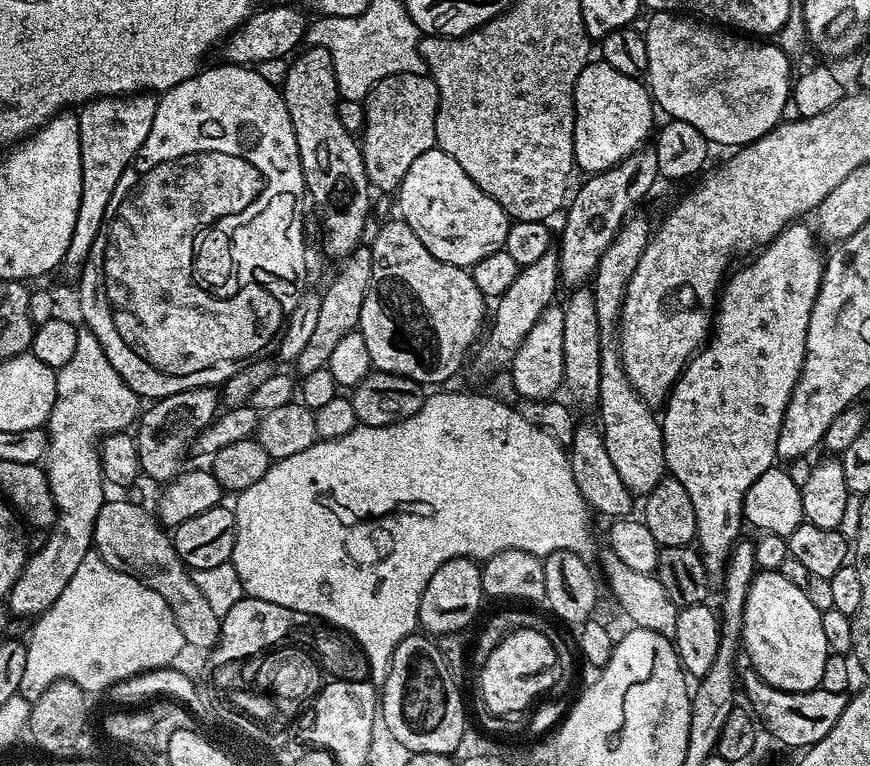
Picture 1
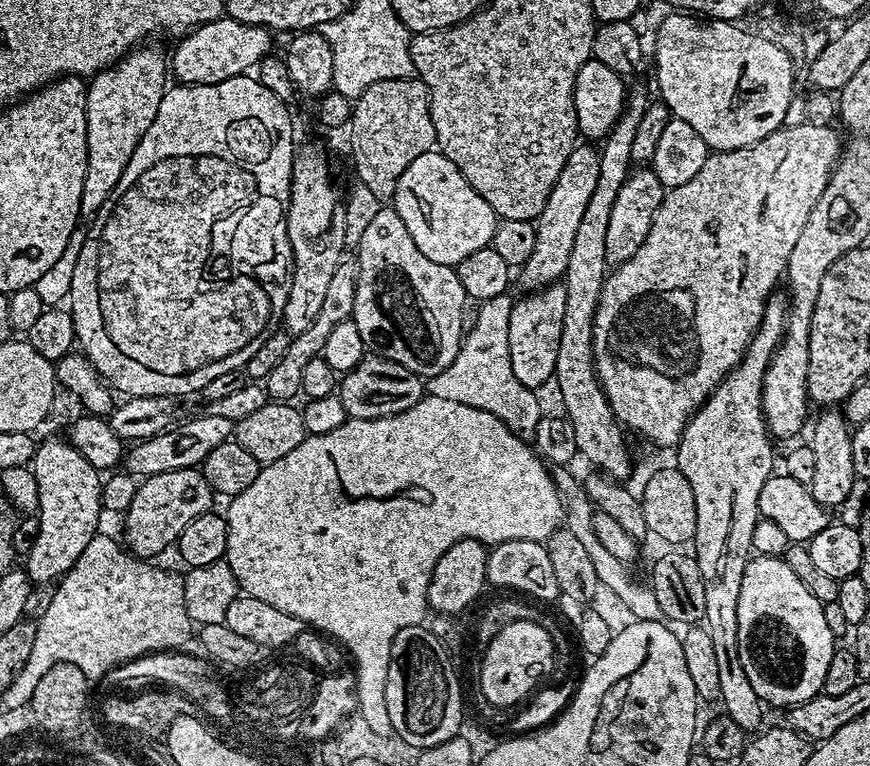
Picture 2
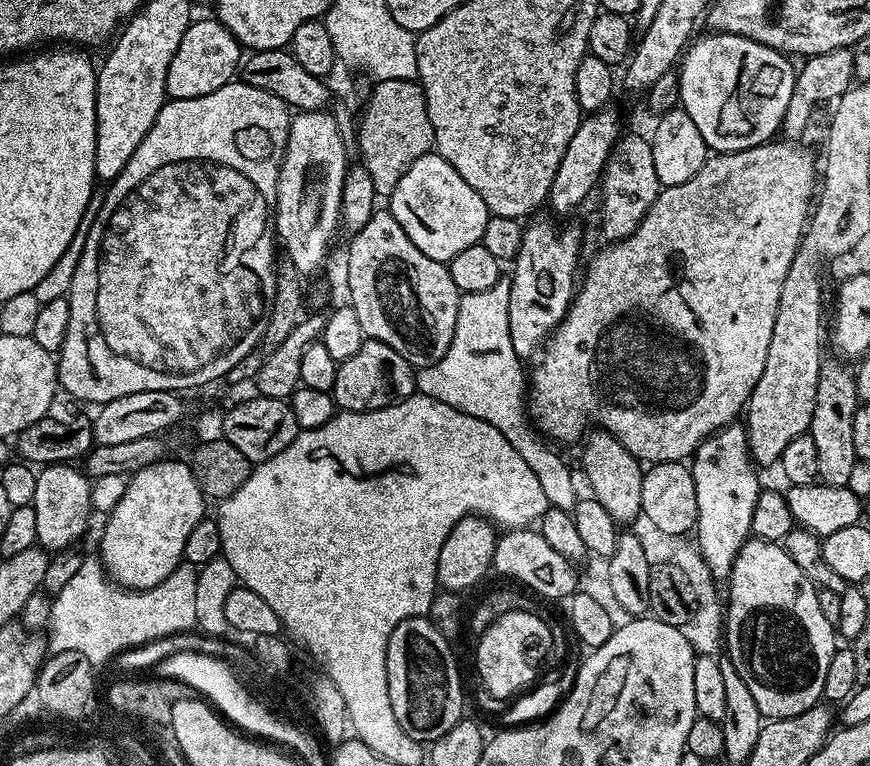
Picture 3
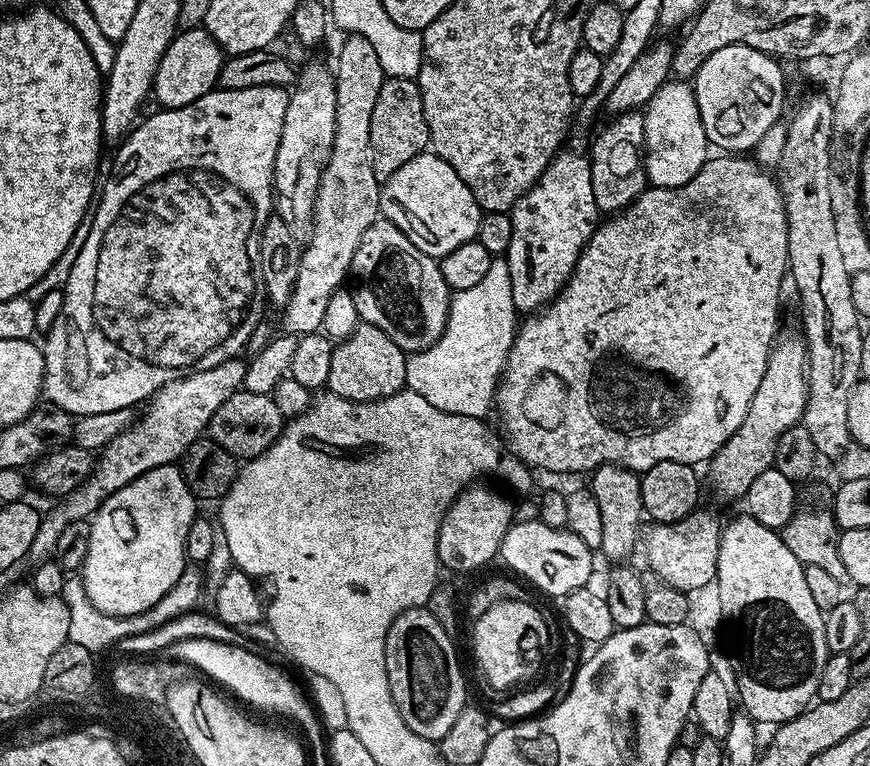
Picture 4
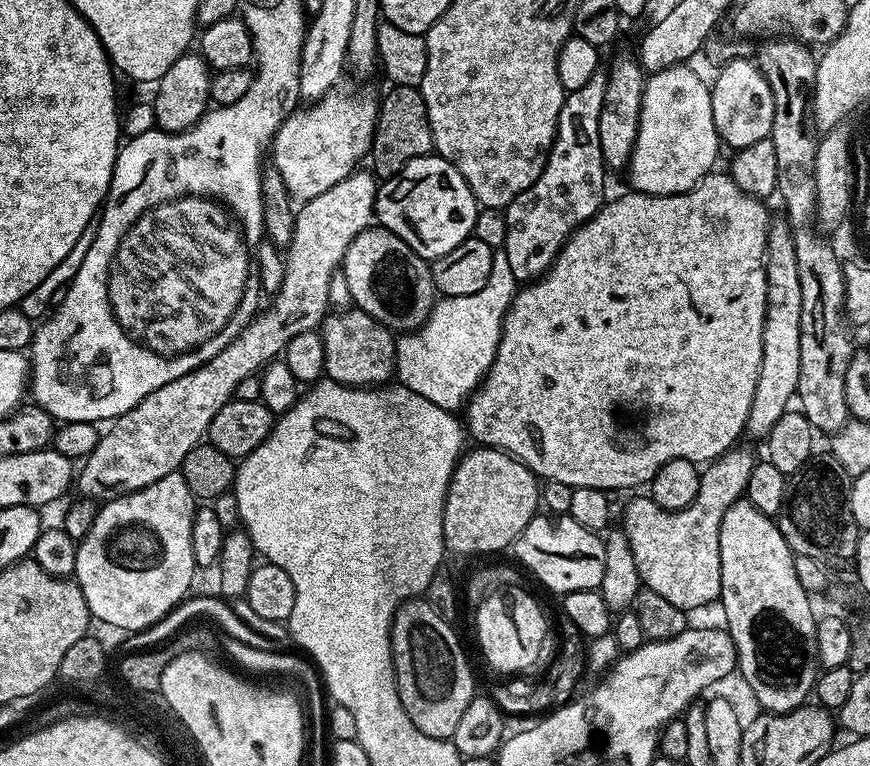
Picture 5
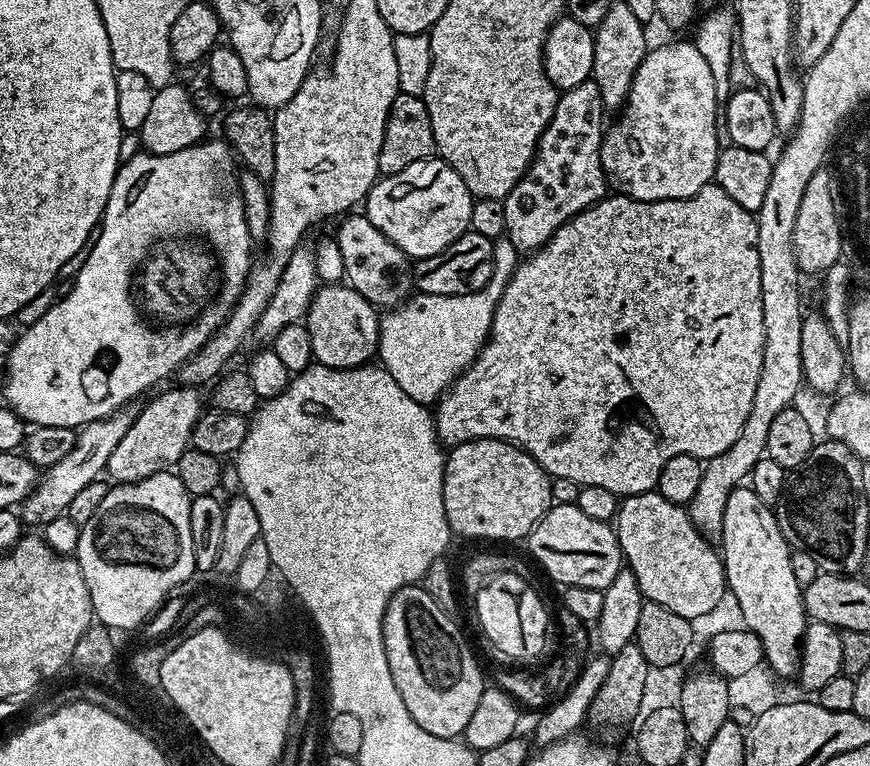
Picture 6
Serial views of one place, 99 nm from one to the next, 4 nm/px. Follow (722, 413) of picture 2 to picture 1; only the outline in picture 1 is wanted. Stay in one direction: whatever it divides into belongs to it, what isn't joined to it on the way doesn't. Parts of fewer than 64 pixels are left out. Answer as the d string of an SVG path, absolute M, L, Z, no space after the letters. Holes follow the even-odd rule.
M804 222L788 225L759 249L745 268L733 271L725 279L714 313L714 331L684 367L662 408L664 463L670 475L686 486L690 502L694 502L698 551L712 578L723 573L728 555L741 539L746 490L778 460L778 430L804 364L810 310L814 310L814 298L818 298L824 273L825 257L822 252L820 256L816 245L817 233L809 228Z

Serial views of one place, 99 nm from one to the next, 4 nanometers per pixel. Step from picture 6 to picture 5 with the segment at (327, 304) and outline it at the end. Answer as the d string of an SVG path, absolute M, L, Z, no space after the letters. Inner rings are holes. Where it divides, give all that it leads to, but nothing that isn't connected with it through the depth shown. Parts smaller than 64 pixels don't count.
M358 307L336 310L324 317L319 329L326 346L324 376L351 388L375 388L393 379L396 370L396 340L393 333Z

